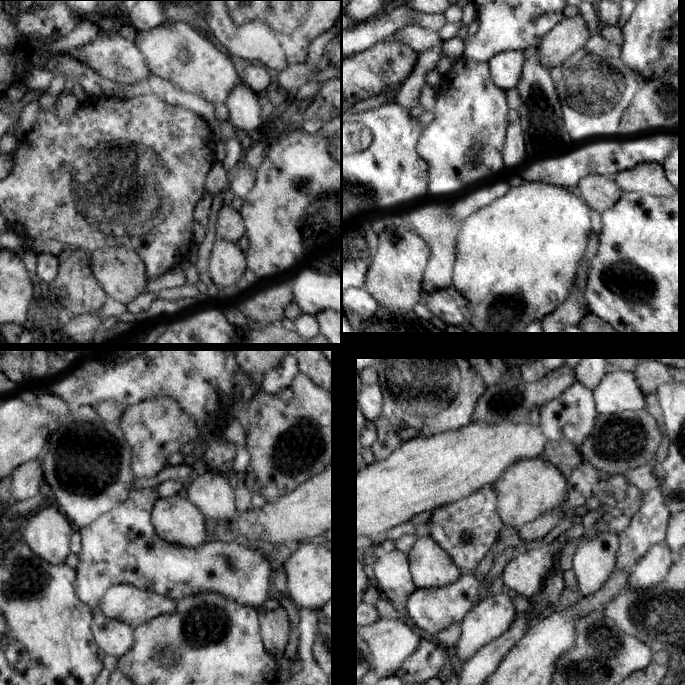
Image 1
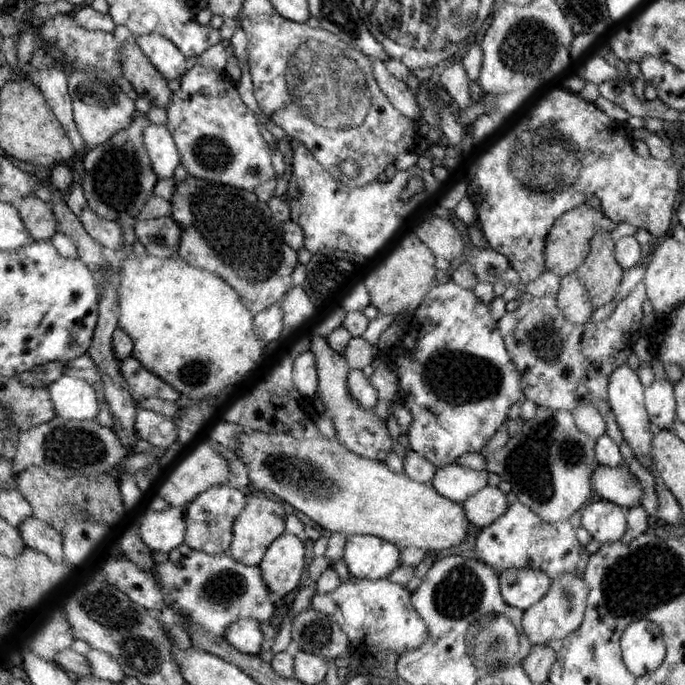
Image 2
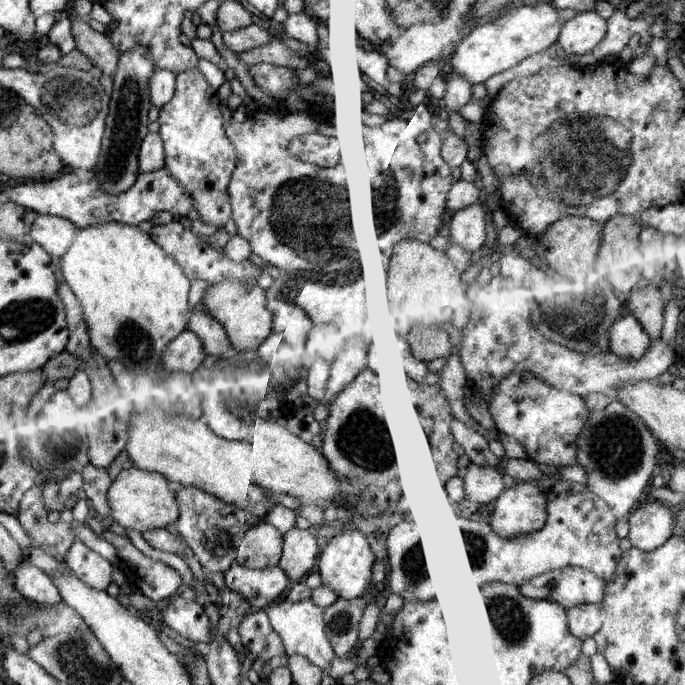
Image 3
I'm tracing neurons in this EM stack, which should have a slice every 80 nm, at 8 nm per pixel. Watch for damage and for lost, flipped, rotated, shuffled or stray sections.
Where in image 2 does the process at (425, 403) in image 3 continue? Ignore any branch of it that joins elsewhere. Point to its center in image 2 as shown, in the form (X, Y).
(358, 429)

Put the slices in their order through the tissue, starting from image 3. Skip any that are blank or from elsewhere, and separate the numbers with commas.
3, 1, 2

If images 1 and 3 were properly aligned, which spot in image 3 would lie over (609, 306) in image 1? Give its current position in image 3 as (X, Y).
(43, 346)

